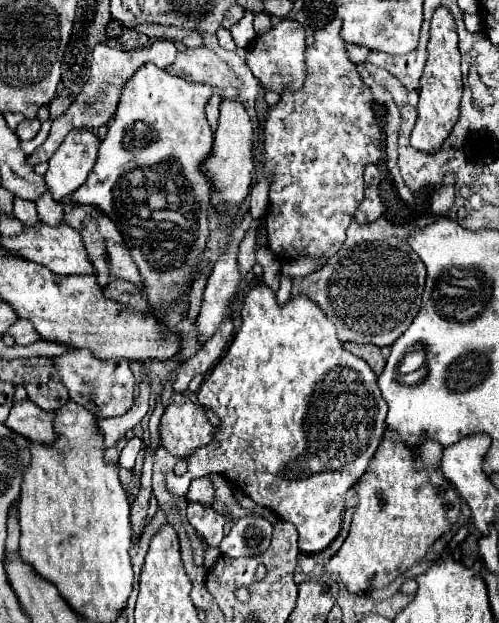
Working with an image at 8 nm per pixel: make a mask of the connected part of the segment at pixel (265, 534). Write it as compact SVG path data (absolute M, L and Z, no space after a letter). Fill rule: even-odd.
M244 517L234 521L220 543L220 551L228 557L260 557L270 545L272 523L264 517Z

